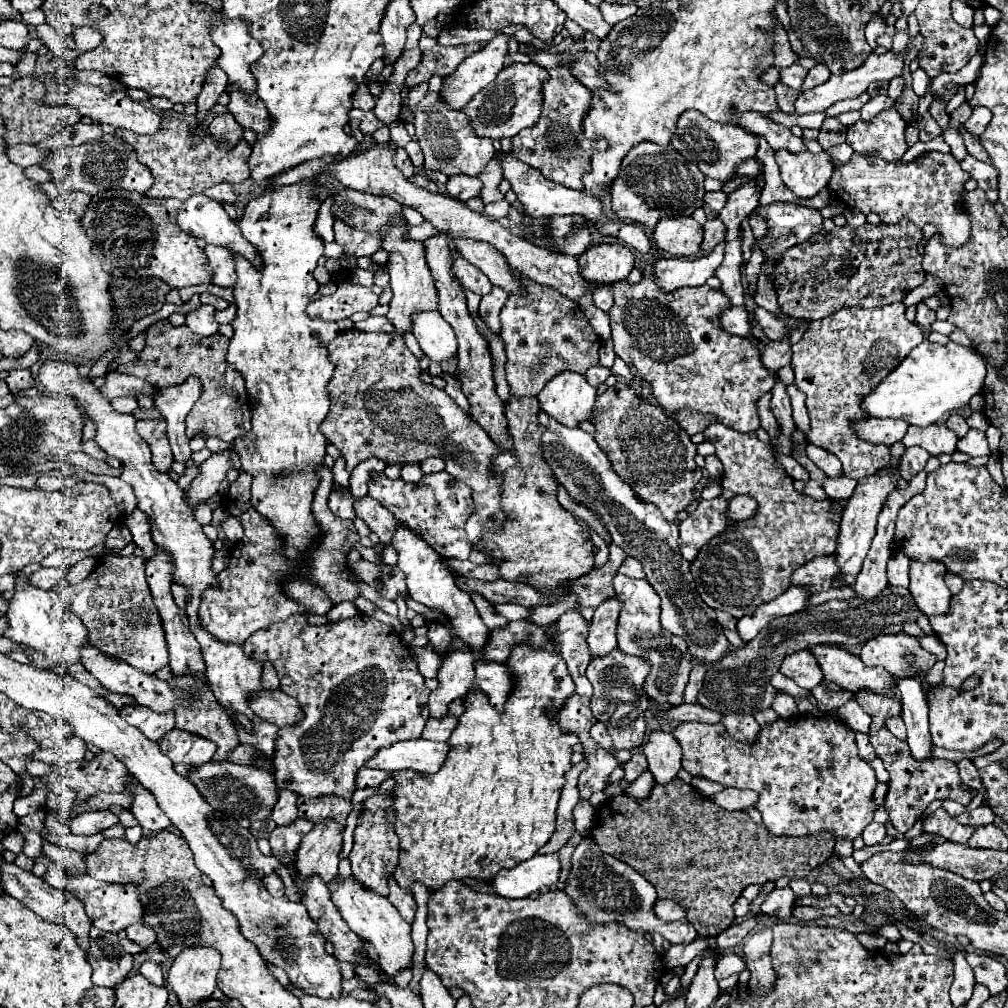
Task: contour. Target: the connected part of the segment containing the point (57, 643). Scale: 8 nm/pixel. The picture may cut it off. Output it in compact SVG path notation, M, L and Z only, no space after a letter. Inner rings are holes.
M17 578L15 584L17 584L15 596L9 602L9 610L7 610L9 628L5 630L3 636L23 646L29 662L37 670L53 670L61 678L67 676L65 672L67 666L81 664L79 648L91 646L87 628L77 616L73 616L73 612L69 610L69 600L61 592L37 590L29 586L27 578Z

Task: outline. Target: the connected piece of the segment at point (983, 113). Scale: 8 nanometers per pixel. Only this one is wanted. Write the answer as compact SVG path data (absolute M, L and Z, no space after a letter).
M979 106L979 108L975 108L975 110L973 110L971 118L965 122L965 128L967 128L967 132L969 132L971 136L979 138L979 136L983 134L985 126L989 124L989 120L991 120L991 114L989 114L989 110Z

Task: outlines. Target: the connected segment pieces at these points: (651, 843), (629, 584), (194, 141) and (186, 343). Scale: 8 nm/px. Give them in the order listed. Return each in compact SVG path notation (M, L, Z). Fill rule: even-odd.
M675 778L669 786L655 784L647 800L635 800L625 794L603 804L599 810L597 826L591 832L601 850L639 872L649 880L659 898L669 898L677 902L685 912L687 920L695 926L699 938L715 938L719 932L733 924L733 904L749 884L775 882L783 876L795 880L805 878L815 866L823 864L835 846L835 836L829 832L819 832L817 836L793 838L793 836L773 836L763 824L755 824L745 812L727 812L717 804L701 796L693 786Z
M623 574L613 576L613 586L617 592L617 600L623 604L617 626L617 642L623 654L639 656L651 664L651 672L645 680L645 694L649 700L657 704L665 704L667 708L675 708L683 704L683 692L689 682L689 672L693 668L693 656L687 652L687 642L669 630L665 630L659 622L659 598L657 592L649 586L645 578L633 580Z
M163 116L161 126L161 134L153 136L139 136L127 130L117 132L117 136L123 138L123 142L129 142L135 148L139 162L145 164L153 174L153 186L145 192L147 198L187 200L189 196L201 194L209 186L215 186L219 182L239 184L249 178L247 158L251 154L251 146L245 140L241 140L231 152L227 152L219 148L209 134L195 136L183 120L177 120L173 116Z
M161 320L147 328L145 348L141 350L139 358L135 362L119 366L119 372L143 378L155 388L167 388L173 384L181 384L189 376L197 376L203 382L201 398L199 402L195 402L195 414L187 416L187 434L193 438L199 430L209 430L211 436L231 442L233 438L237 438L237 434L245 434L245 430L249 430L251 414L249 396L245 394L245 382L241 382L241 374L237 374L225 362L227 346L229 338L219 332L203 338L195 336L187 326L173 326L169 324L169 320Z

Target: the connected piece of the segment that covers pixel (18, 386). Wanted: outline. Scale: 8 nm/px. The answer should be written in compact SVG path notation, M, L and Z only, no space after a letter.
M11 370L5 382L7 382L11 394L17 394L21 390L27 390L27 388L35 386L35 380L33 380L29 370Z

